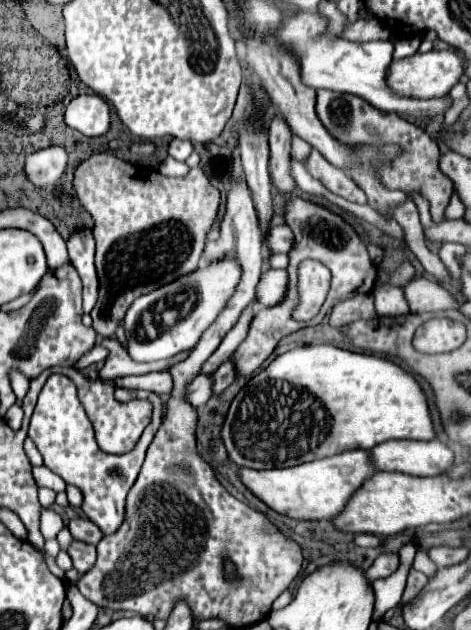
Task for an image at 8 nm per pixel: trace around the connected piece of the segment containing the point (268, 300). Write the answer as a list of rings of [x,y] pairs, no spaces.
[[[266,270],[256,286],[256,300],[265,306],[275,306],[285,296],[288,274],[286,270]]]

